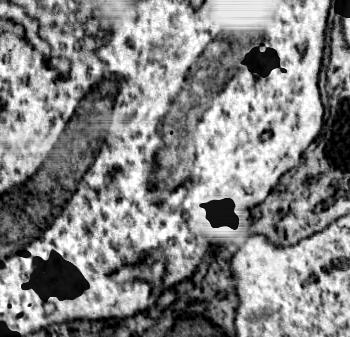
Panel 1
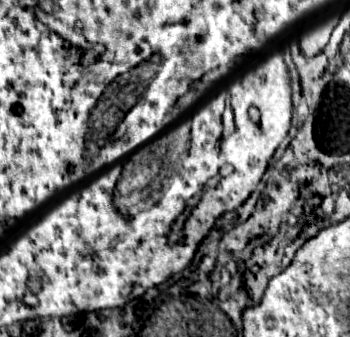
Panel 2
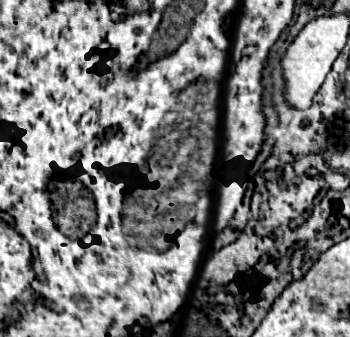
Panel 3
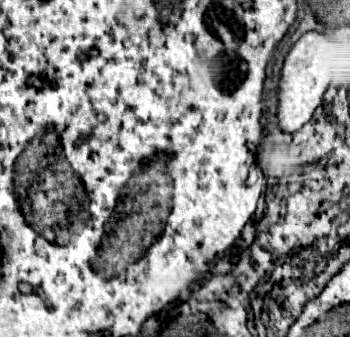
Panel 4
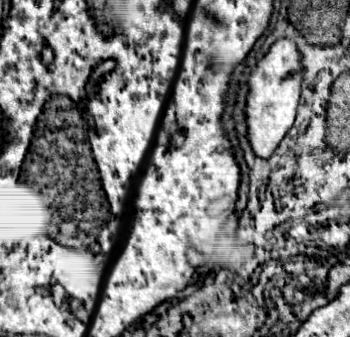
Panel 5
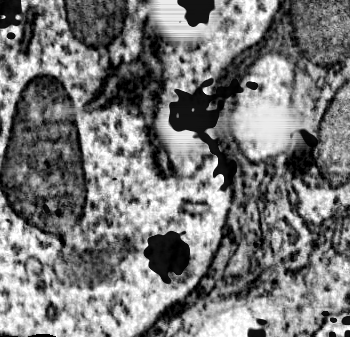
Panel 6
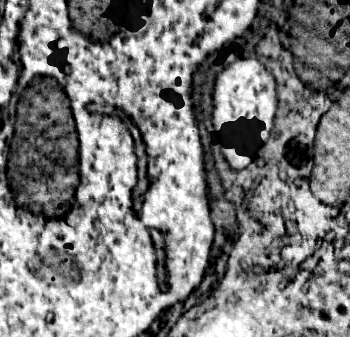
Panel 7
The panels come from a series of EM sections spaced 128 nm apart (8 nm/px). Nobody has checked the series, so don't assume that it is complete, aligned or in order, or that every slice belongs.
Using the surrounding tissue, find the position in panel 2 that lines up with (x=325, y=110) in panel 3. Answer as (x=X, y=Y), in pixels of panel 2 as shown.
(x=321, y=93)

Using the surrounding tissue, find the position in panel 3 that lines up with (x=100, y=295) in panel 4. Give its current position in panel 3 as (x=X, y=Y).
(x=121, y=297)

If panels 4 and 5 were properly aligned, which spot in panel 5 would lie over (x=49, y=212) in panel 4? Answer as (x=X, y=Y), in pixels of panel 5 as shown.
(x=66, y=217)

